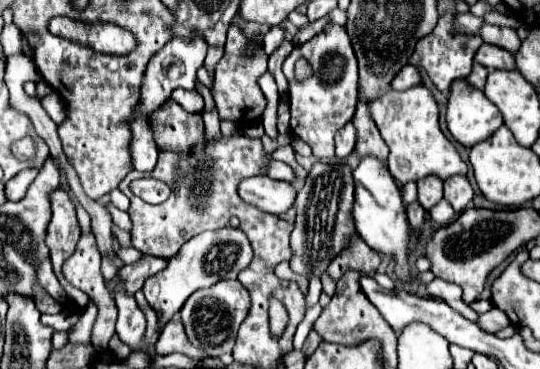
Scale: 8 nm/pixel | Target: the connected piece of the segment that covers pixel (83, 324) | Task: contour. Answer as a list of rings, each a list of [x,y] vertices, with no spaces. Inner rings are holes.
[[[90,300],[86,310],[82,312],[80,320],[68,330],[68,344],[90,346],[92,344],[92,326],[96,322],[96,316],[98,316],[98,306],[94,304],[94,300]]]

